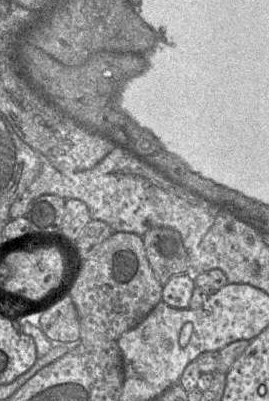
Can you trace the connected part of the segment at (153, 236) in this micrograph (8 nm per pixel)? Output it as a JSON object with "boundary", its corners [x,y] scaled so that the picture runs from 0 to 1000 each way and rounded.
{"boundary":[[[569,569],[532,586],[543,638],[602,708],[703,671],[703,628],[669,584],[636,569]]]}

